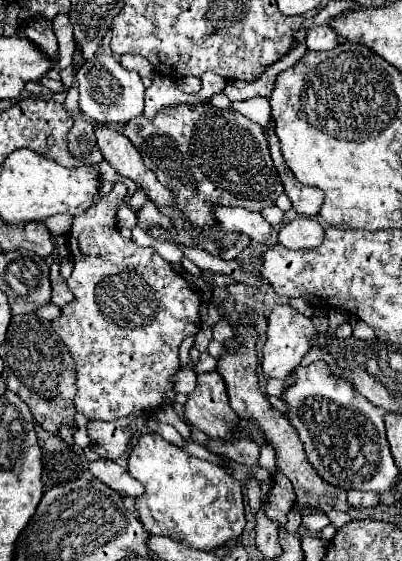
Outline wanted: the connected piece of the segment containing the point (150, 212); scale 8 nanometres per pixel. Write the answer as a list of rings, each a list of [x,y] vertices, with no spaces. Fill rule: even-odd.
[[[147,201],[141,209],[136,211],[138,222],[137,225],[142,227],[148,235],[150,235],[150,239],[154,239],[154,241],[160,241],[158,237],[154,237],[152,233],[150,233],[150,229],[152,227],[162,227],[162,229],[168,229],[168,231],[172,231],[174,227],[172,227],[172,223],[168,221],[168,217],[166,215],[162,215],[158,208],[152,201]]]

